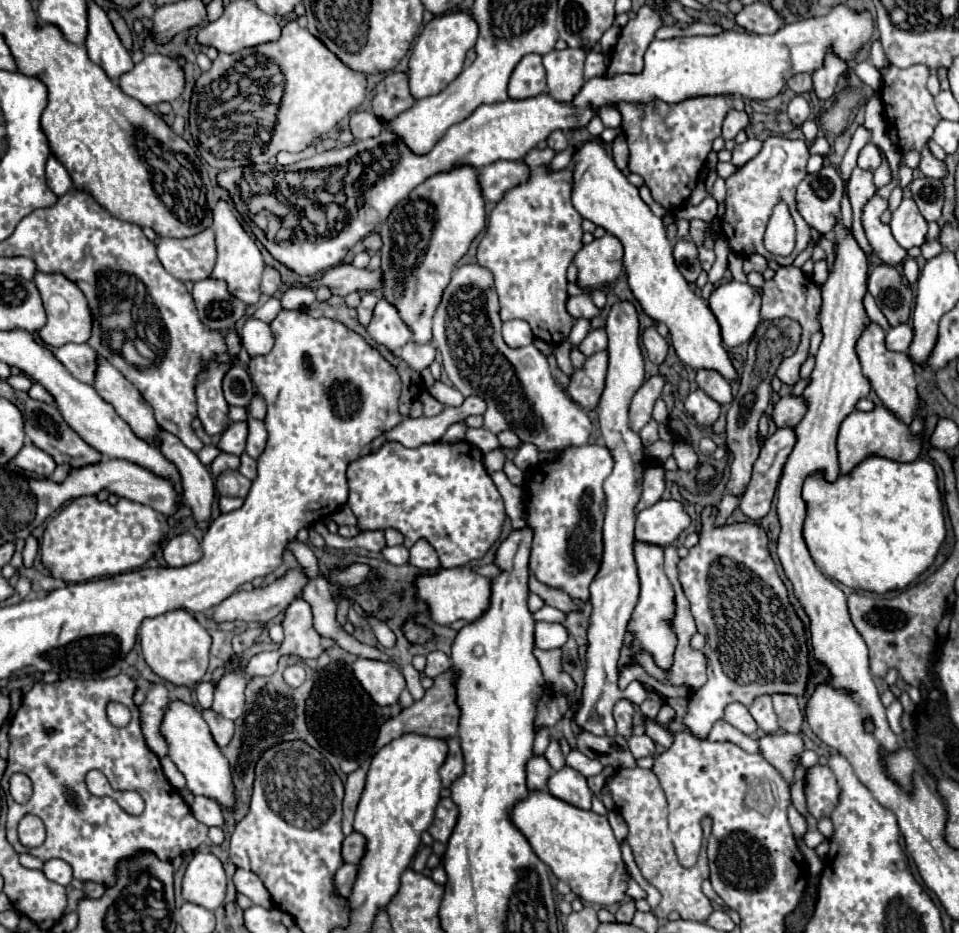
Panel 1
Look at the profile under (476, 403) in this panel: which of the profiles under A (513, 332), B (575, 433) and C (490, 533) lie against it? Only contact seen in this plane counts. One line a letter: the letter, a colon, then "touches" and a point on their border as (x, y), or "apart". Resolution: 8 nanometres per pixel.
A: apart
B: touches (482, 398)
C: touches (403, 444)

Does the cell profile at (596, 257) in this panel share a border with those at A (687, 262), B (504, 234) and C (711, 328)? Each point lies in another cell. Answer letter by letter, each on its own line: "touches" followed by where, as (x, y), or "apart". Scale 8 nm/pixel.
A: apart
B: touches (576, 253)
C: touches (622, 248)

